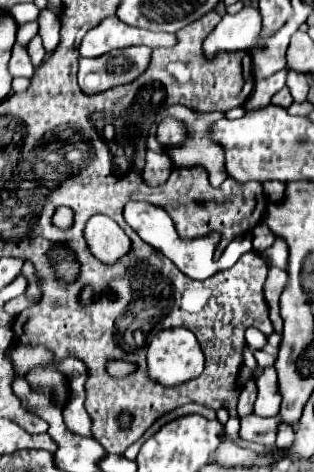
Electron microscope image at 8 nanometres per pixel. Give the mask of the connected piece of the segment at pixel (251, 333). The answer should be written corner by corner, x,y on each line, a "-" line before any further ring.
249,328
249,330
247,330
247,346
249,346
253,352
255,352
255,350
261,350
265,344
267,344
267,338
265,338
263,332
259,332
259,330
255,330
255,328

